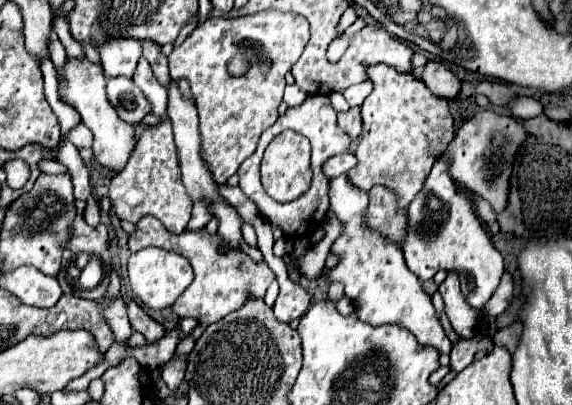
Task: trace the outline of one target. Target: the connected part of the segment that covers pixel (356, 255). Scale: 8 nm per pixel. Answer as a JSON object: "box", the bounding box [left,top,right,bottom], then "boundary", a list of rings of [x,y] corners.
{"box":[325,174,451,354],"boundary":[[[341,174],[331,180],[329,190],[331,200],[331,212],[337,214],[337,218],[345,224],[343,234],[333,242],[331,254],[339,258],[337,266],[329,268],[325,274],[325,280],[329,284],[339,282],[345,286],[345,296],[353,302],[355,314],[369,322],[371,326],[383,326],[383,324],[397,324],[407,328],[417,342],[423,346],[433,346],[441,354],[451,352],[451,340],[447,338],[435,308],[431,304],[431,296],[423,290],[423,282],[405,266],[405,258],[397,244],[387,242],[381,234],[369,232],[361,222],[367,208],[367,192],[357,190],[349,182],[347,174]]]}

